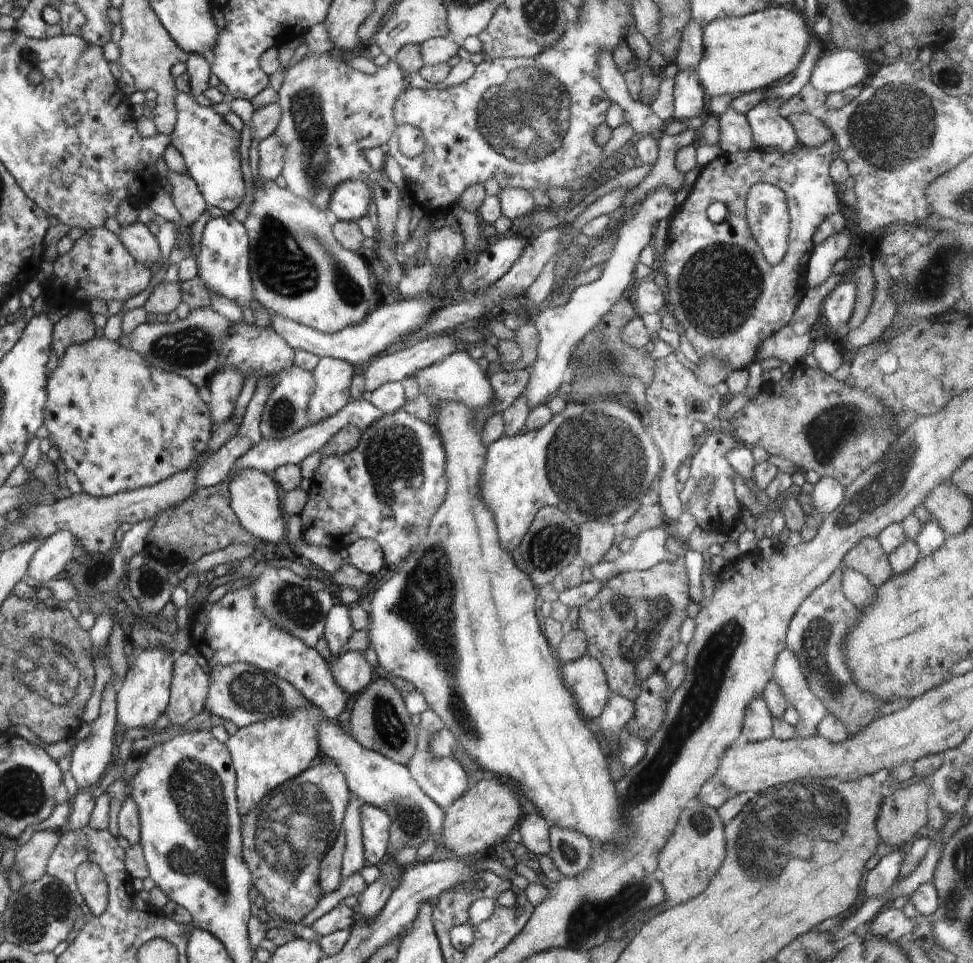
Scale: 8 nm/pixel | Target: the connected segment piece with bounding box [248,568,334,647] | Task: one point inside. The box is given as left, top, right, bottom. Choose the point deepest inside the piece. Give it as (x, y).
(285, 598)

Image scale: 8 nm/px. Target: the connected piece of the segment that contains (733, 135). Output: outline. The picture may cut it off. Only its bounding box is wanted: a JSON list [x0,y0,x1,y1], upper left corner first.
[719,106,758,154]

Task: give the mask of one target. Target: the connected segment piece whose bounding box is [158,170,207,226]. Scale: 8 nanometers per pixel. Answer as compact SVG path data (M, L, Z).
M170 171L163 179L159 178L159 182L170 184L172 188L171 198L179 210L182 220L186 226L192 226L198 217L207 210L207 204L201 195L197 182L186 172L184 174Z

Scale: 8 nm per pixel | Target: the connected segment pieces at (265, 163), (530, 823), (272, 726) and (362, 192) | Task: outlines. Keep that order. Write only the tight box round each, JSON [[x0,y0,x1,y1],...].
[[259,132,285,179],[518,813,551,855],[226,705,323,816],[327,180,370,221]]

